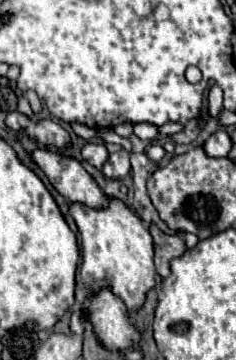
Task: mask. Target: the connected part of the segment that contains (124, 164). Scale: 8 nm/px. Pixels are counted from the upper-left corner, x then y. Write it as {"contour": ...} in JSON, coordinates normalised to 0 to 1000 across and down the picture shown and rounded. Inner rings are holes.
{"contour":[[[513,414],[504,425],[470,425],[428,475],[436,475],[436,486],[453,497],[521,497],[521,492],[538,492],[538,481],[555,475],[547,419],[538,414]]]}

